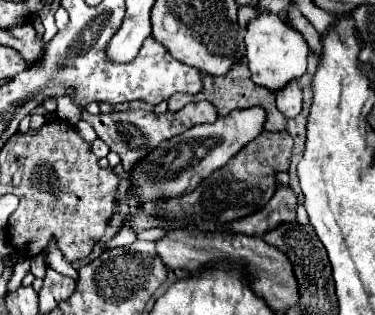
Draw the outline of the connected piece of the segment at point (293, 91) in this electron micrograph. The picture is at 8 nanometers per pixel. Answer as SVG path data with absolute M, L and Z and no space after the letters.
M296 80L288 82L288 86L284 86L276 92L276 104L278 104L278 110L286 118L294 118L294 116L300 114L300 110L302 110L302 90L298 88Z

